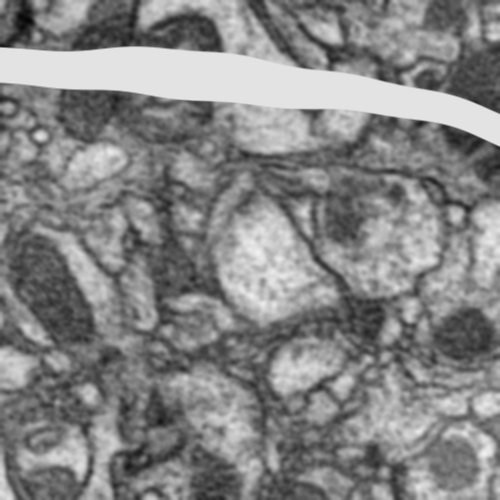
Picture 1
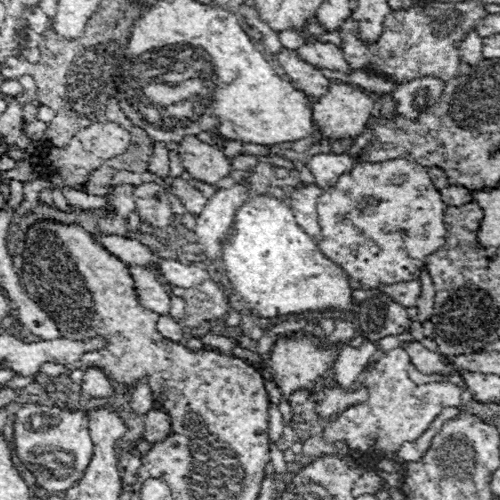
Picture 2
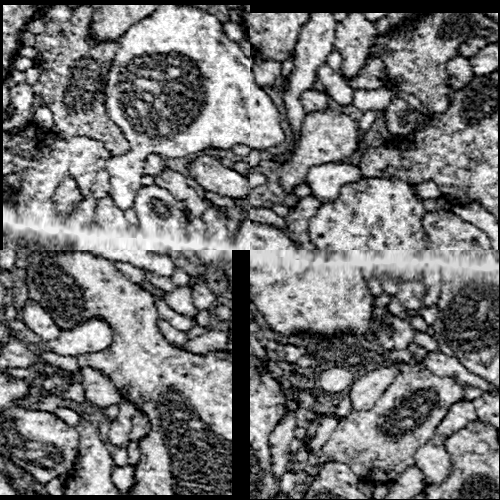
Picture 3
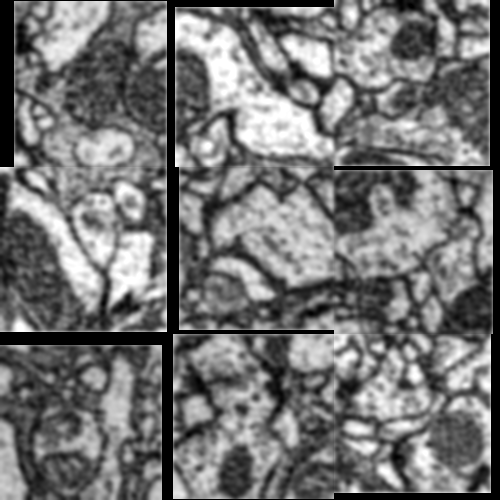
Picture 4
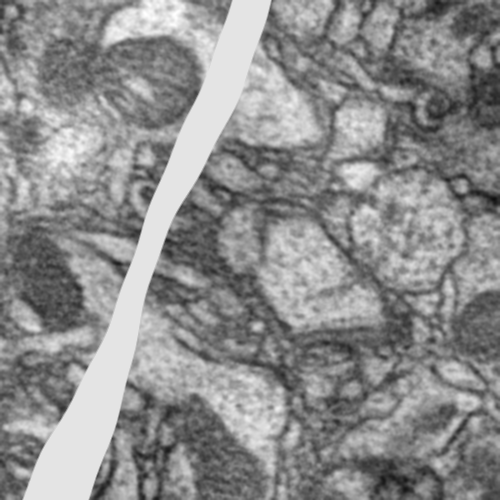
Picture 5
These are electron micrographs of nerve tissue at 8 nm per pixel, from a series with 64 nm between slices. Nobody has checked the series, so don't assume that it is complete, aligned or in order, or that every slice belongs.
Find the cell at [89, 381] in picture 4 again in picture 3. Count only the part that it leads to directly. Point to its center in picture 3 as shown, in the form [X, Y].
[100, 389]

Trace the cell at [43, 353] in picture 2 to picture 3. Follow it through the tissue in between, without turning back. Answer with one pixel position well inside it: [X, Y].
[95, 335]

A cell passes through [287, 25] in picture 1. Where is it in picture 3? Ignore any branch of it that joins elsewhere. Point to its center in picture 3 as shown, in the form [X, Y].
[312, 101]

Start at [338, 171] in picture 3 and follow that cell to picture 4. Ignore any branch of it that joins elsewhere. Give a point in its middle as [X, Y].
[303, 170]

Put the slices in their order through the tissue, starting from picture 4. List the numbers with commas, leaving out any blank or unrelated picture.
4, 1, 2, 5, 3

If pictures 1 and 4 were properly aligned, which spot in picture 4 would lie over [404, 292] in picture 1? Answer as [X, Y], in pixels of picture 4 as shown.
[412, 269]

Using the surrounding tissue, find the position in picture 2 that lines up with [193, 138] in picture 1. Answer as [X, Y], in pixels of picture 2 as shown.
[196, 121]

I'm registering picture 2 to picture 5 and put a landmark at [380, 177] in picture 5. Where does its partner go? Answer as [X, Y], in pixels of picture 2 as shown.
[357, 169]

